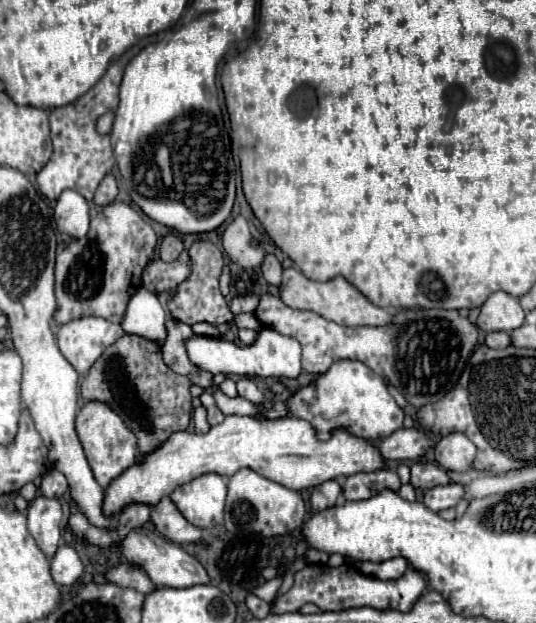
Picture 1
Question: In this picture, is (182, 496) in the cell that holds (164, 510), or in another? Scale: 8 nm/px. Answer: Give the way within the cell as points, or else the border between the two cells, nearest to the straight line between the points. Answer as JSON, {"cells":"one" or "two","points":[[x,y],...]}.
{"cells":"two","points":[[169,496],[171,501],[179,508],[181,515],[189,523],[195,524],[195,527],[200,527],[204,530]]}

